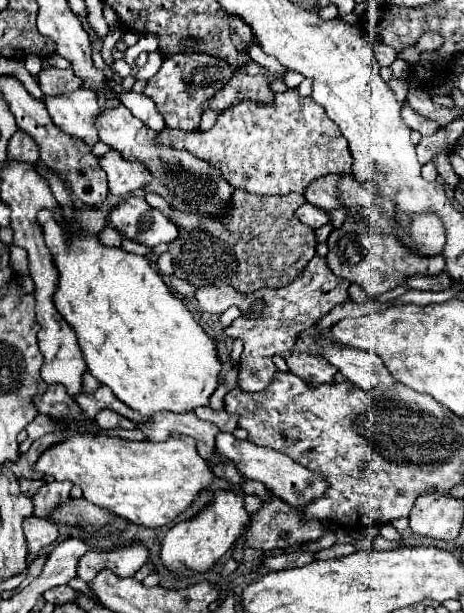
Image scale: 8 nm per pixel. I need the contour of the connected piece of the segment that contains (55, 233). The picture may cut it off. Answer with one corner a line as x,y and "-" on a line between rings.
76,209
74,215
82,231
72,233
68,229
68,235
54,221
50,211
40,211
38,221
44,229
46,245
60,273
54,305
76,331
90,373
100,383
108,385
120,401
138,411
142,417
152,417
160,411
188,413
196,407
208,407
210,395
218,387
218,373
222,369
216,341
206,335
182,299
170,291
170,287
162,281
162,277
154,271
152,263
144,255
126,253
124,249
110,249
98,241
98,233
106,225
106,211

